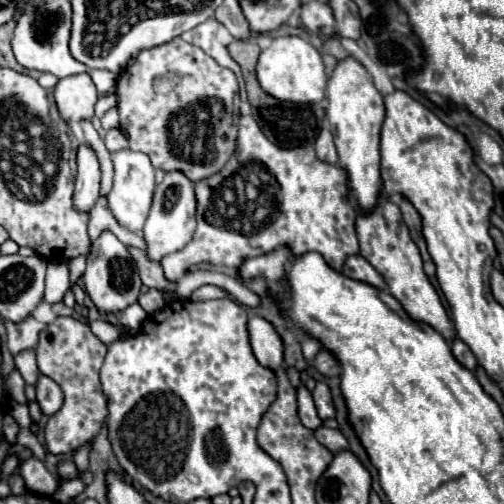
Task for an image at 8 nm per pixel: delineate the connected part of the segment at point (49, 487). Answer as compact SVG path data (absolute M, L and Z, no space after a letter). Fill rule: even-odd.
M30 457L25 460L21 463L19 470L30 492L49 497L55 493L58 487L57 477L55 478L37 458ZM27 471L29 471L29 477L27 477Z

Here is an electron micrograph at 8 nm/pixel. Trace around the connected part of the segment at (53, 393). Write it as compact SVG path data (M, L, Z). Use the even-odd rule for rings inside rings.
M45 375L39 377L35 387L37 387L37 401L39 401L41 411L45 415L57 413L61 409L61 405L63 405L63 391L61 391L61 387L53 379L49 379Z

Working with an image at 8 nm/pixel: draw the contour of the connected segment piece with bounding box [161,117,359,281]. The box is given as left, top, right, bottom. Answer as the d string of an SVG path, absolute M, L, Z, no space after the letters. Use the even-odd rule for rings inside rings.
M241 117L241 129L237 139L237 153L227 161L225 169L205 181L195 183L197 193L197 231L193 241L161 259L161 267L167 281L179 281L183 273L201 261L231 267L231 255L259 257L275 251L277 247L291 249L293 257L317 251L325 257L327 265L335 271L343 269L349 255L359 253L359 243L355 237L355 217L357 209L349 197L349 177L347 171L319 161L311 145L301 149L277 149L259 129L251 117Z

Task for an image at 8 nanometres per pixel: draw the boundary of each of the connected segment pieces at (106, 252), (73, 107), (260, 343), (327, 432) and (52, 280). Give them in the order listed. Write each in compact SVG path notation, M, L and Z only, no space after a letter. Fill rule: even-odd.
M103 231L101 237L91 245L91 251L87 255L87 269L83 273L83 283L87 295L91 297L99 313L119 313L121 309L127 309L129 305L137 303L143 285L139 267L129 255L127 247L109 231Z
M87 73L59 79L53 95L55 95L59 115L67 123L91 121L95 117L93 107L95 107L99 95Z
M253 315L249 319L249 341L251 341L251 349L257 357L257 361L267 367L267 369L281 369L283 367L283 341L279 337L279 333L275 331L275 327L259 317L259 315Z
M321 425L319 429L315 429L315 437L317 437L317 441L321 441L321 445L325 445L333 453L343 451L347 447L347 439L337 429L329 429L329 427Z
M49 261L43 299L47 303L59 303L59 301L63 301L63 295L69 289L71 289L71 279L69 279L67 263L65 261Z

